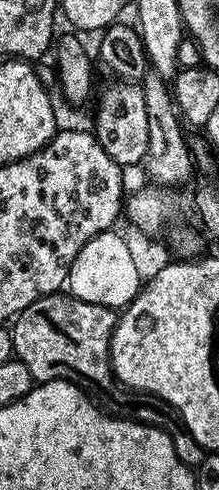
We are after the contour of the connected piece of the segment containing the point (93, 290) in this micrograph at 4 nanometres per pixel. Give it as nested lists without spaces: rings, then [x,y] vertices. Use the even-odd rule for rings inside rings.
[[[109,230],[93,237],[70,265],[66,286],[69,293],[85,303],[100,304],[113,310],[128,306],[141,290],[142,281],[123,235]]]

